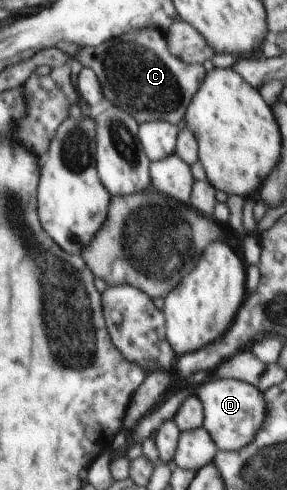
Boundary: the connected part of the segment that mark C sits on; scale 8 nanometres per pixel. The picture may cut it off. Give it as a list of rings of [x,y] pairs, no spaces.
[[[140,29],[107,40],[97,47],[80,47],[77,57],[96,73],[105,98],[140,122],[163,120],[183,125],[192,97],[207,75],[202,65],[186,64],[168,48],[166,33]]]

